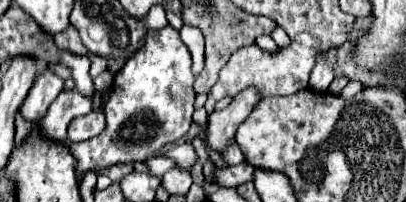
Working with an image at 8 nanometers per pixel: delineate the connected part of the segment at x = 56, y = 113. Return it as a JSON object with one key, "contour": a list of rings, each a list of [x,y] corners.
{"contour":[[[75,89],[63,91],[57,99],[51,103],[46,116],[39,123],[39,133],[45,139],[51,139],[53,143],[65,143],[65,131],[71,119],[77,115],[85,115],[91,111],[91,99],[81,97]]]}

